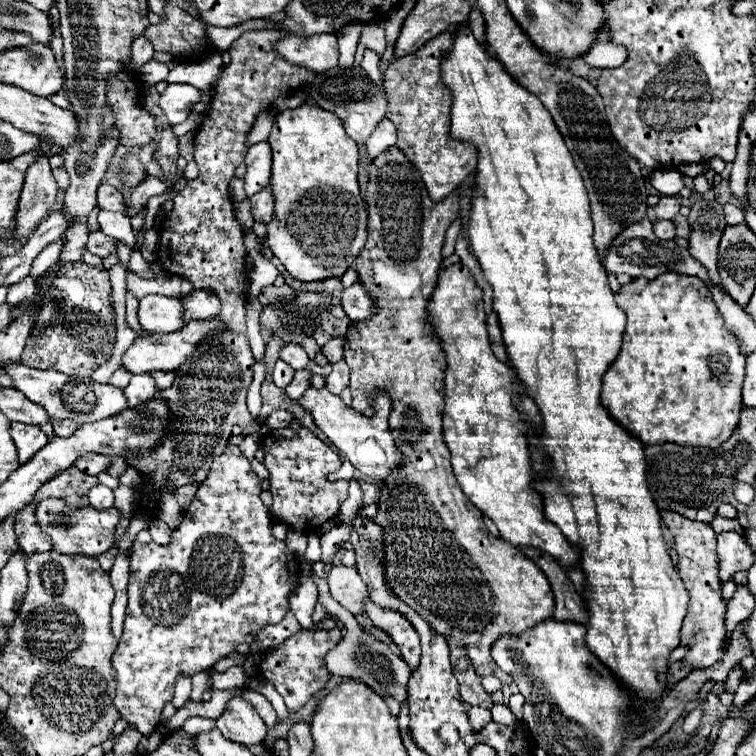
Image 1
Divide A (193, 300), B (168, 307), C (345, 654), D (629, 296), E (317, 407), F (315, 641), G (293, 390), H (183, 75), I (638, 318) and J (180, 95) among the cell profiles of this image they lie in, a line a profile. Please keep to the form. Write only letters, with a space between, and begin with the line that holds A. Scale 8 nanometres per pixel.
A
B
C
D I
E
F
G
H
J

